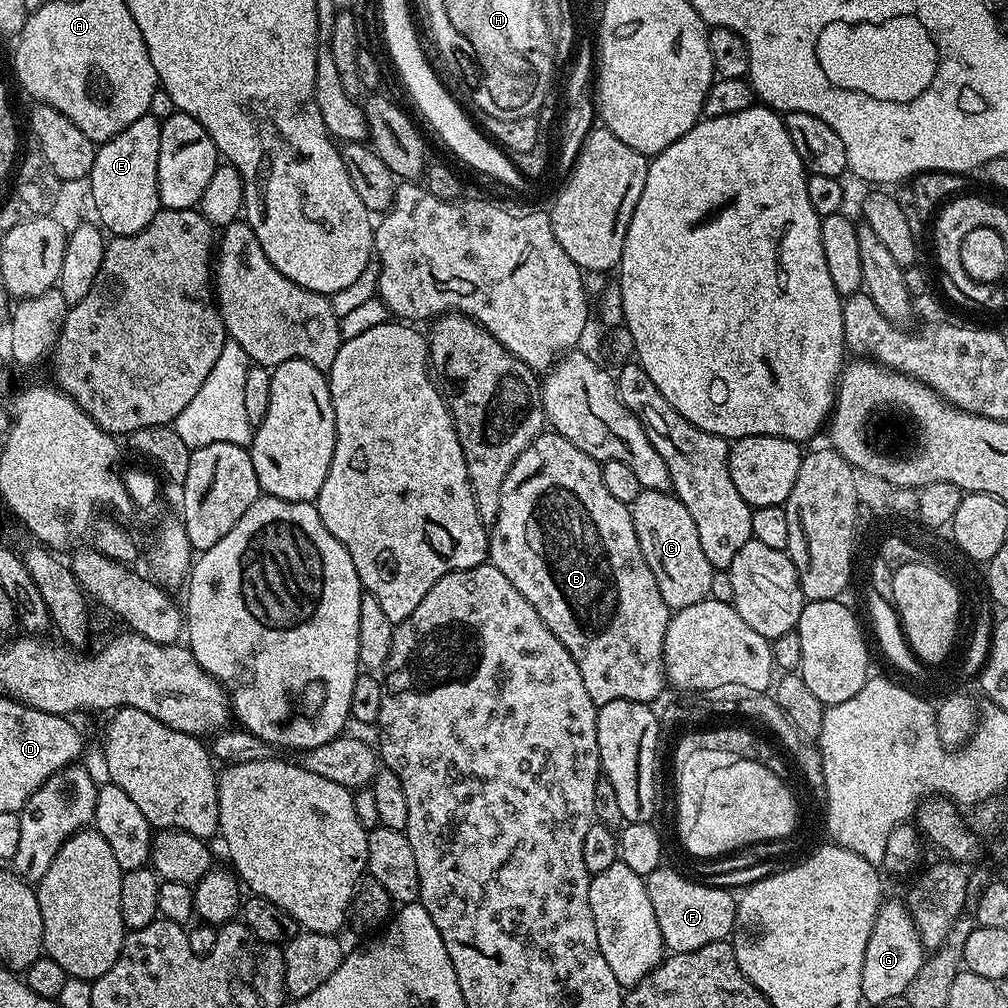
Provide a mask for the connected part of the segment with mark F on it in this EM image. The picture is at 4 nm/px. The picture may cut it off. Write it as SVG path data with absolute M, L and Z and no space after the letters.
M669 866L654 870L644 885L650 894L650 906L654 906L654 918L658 918L658 930L662 930L662 942L669 953L702 950L710 942L728 940L736 926L737 897L729 889L706 886L699 879L687 880Z

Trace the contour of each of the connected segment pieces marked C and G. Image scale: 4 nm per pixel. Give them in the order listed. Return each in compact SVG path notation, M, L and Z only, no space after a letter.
M649 488L643 489L630 507L638 546L642 546L646 566L650 566L654 582L658 582L658 590L662 590L662 602L666 602L670 610L675 610L709 599L714 570L702 551L702 542L698 542L698 526L694 526L690 510L682 506L675 494Z
M896 900L881 903L870 942L866 944L866 954L862 962L862 1000L865 1005L884 1004L896 1000L907 993L914 974L924 965L926 949L920 940L915 922L908 912L907 903Z

